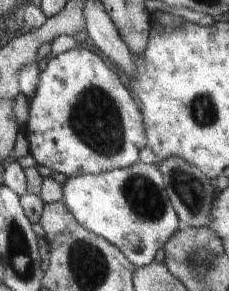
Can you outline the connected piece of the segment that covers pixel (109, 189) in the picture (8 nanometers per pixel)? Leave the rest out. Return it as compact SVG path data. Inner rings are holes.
M138 160L127 168L98 175L77 175L62 185L65 206L75 220L93 234L116 246L132 265L146 267L155 254L182 227L168 199L162 172Z

